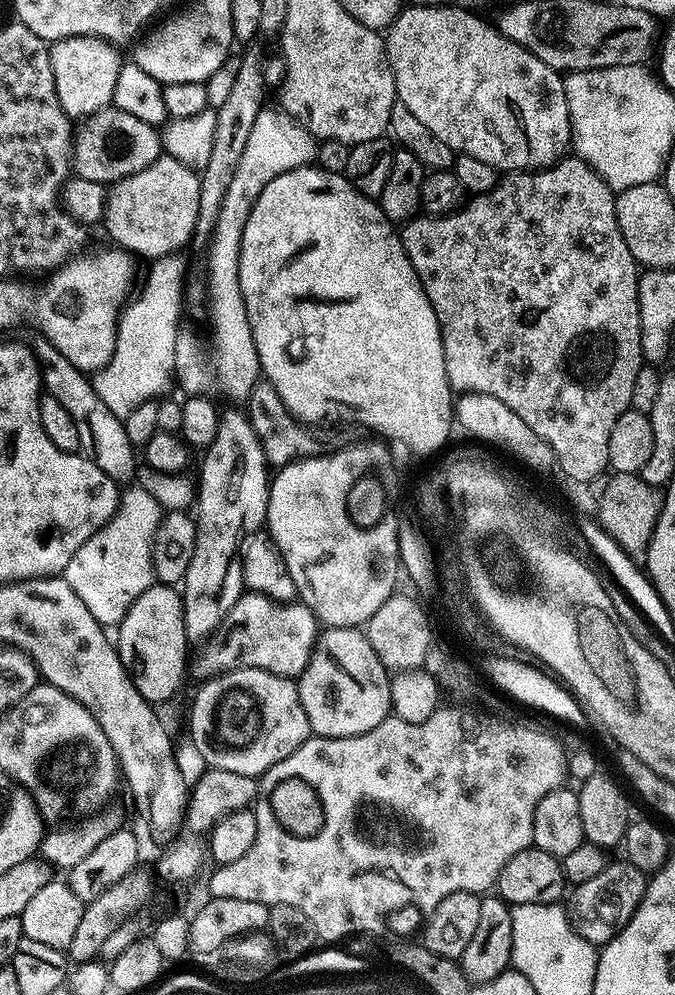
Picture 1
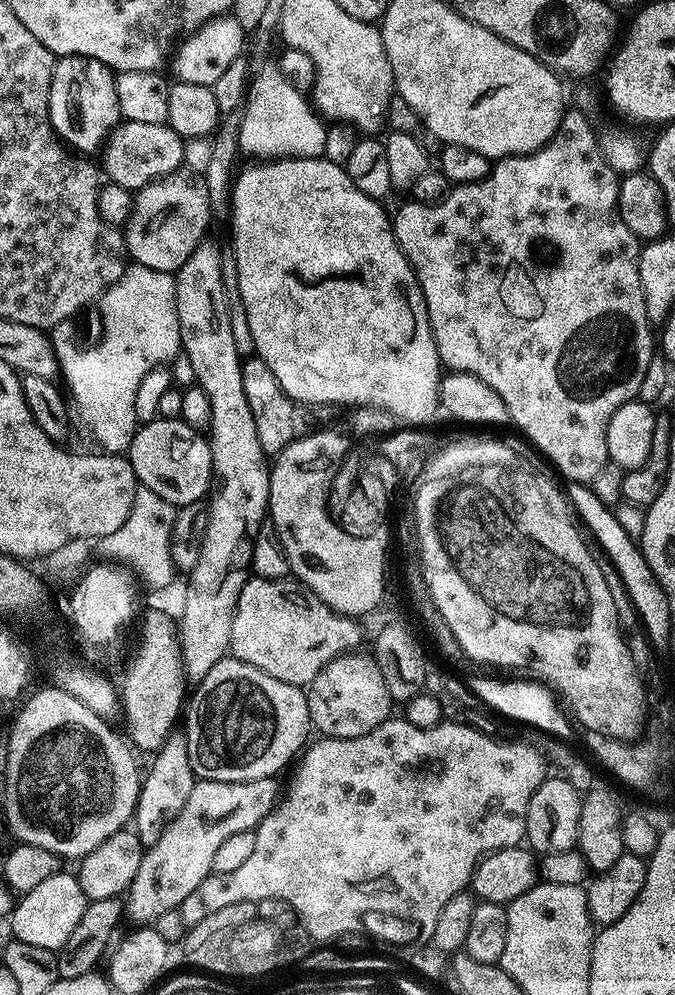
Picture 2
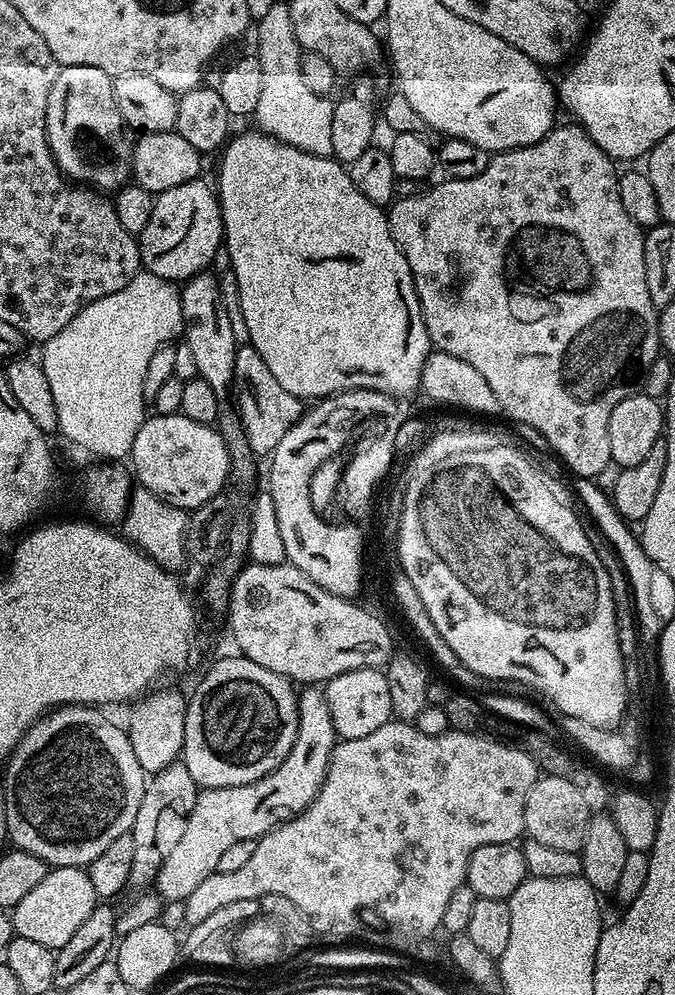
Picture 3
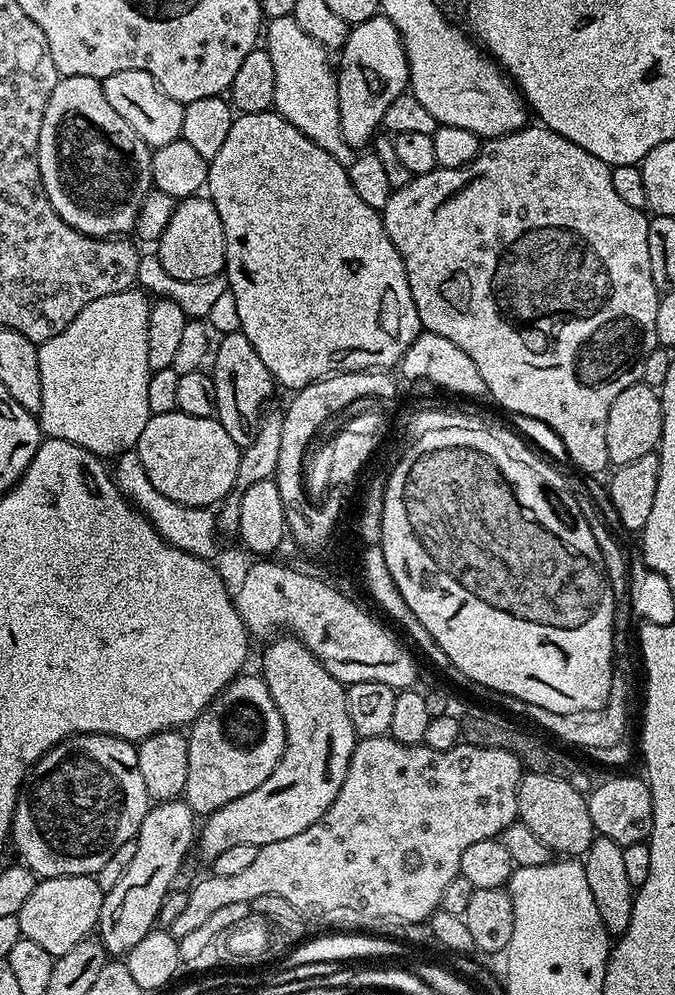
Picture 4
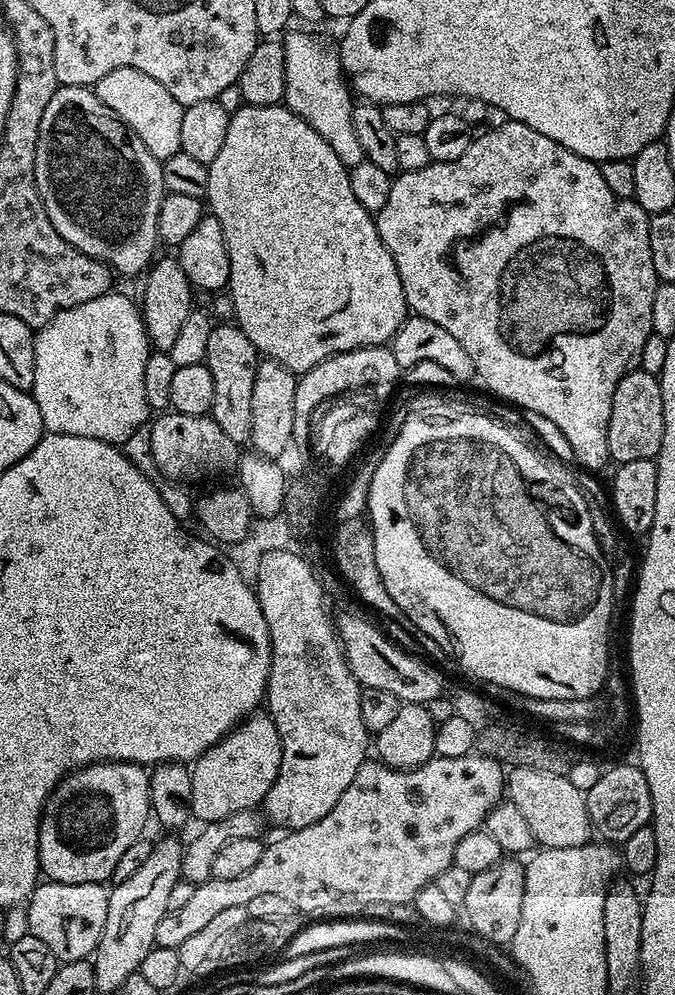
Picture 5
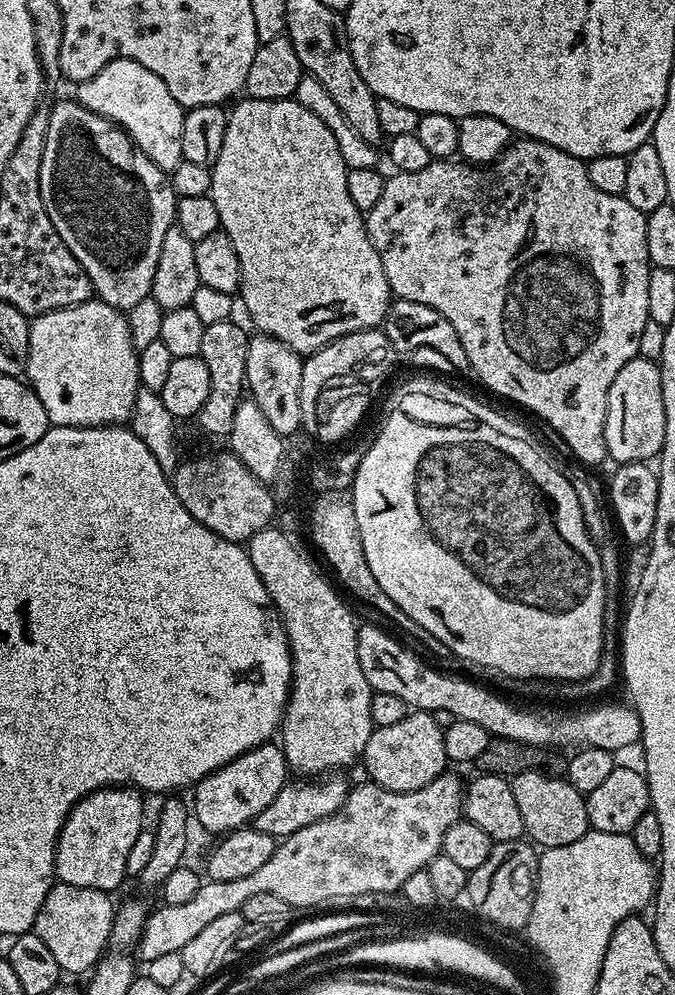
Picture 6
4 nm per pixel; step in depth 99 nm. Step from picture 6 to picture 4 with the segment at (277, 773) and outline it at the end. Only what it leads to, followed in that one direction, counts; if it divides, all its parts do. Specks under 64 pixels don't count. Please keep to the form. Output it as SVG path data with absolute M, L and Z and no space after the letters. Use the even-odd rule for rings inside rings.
M241 674L217 694L208 703L208 709L187 729L188 753L190 754L190 770L186 774L186 786L183 799L187 800L192 811L207 814L226 806L226 802L234 802L234 798L242 798L242 794L250 794L254 786L262 786L266 778L278 766L284 753L284 723L282 714L278 714L278 706L270 696L266 682L259 675Z

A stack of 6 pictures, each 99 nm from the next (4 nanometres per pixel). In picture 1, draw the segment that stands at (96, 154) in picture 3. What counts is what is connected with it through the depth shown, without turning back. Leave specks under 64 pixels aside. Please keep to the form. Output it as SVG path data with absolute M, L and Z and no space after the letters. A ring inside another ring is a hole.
M71 36L57 40L50 48L50 66L54 70L56 97L64 113L73 122L83 121L112 104L114 82L122 63L117 49L96 36Z

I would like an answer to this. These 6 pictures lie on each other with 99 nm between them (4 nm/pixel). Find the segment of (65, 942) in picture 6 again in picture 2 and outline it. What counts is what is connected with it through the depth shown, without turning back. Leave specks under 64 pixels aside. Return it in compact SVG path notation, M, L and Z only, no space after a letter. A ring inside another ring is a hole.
M62 870L17 899L10 917L11 935L22 942L30 942L30 946L42 946L56 952L66 942L66 938L74 934L74 926L82 922L82 914L89 903L75 875L71 871L68 873L68 870Z

